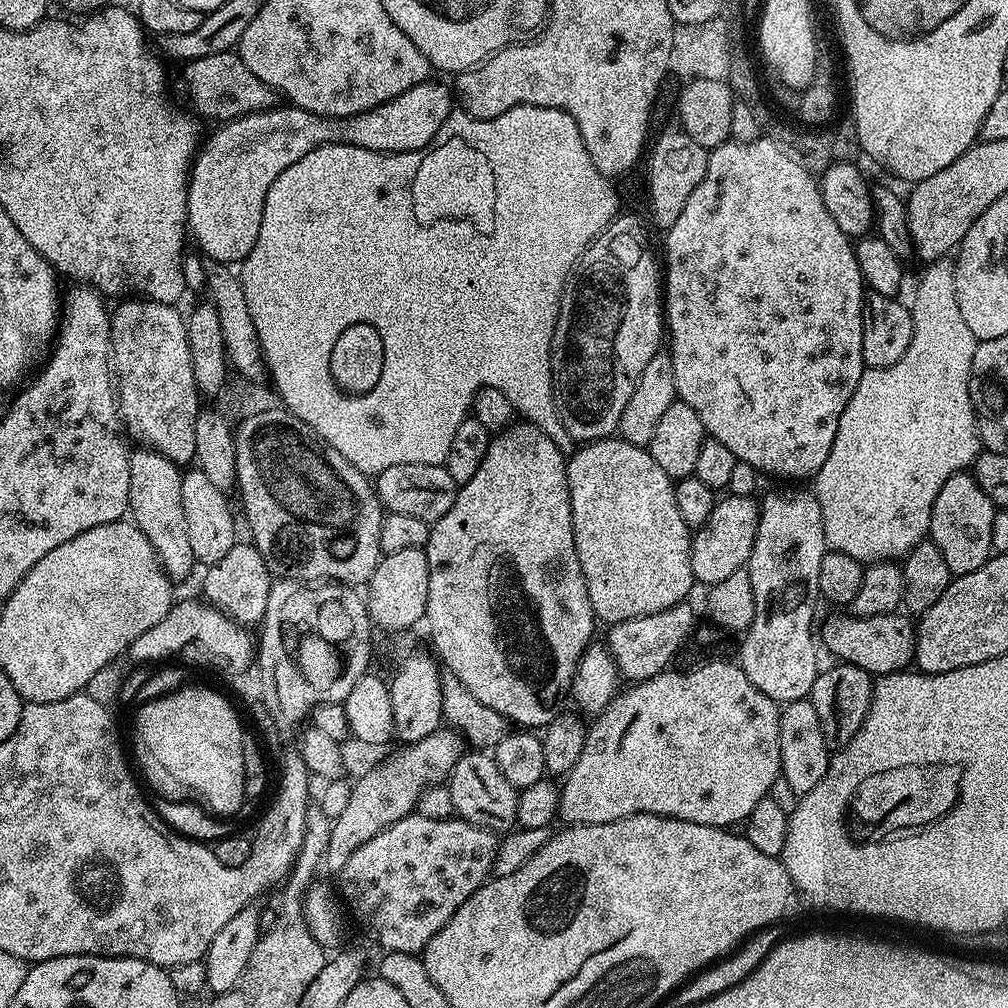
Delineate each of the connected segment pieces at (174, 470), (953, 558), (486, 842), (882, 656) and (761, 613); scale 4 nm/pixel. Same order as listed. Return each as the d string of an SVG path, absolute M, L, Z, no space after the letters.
M143 446L137 447L129 455L128 465L130 519L138 526L138 530L142 530L142 534L146 534L150 546L154 546L165 574L173 581L179 582L183 576L191 574L192 567L197 563L194 550L190 550L190 537L186 535L186 514L182 514L181 469L162 453Z
M961 470L949 476L948 481L938 490L938 498L934 498L934 506L930 514L928 536L942 550L942 558L946 558L953 577L970 574L978 570L993 555L990 542L990 522L994 522L997 507L992 499L980 488L975 475Z
M415 814L402 818L398 822L391 824L389 828L383 828L377 836L370 838L370 842L358 846L358 850L354 850L350 854L350 862L346 862L346 866L338 874L338 880L340 880L338 892L342 897L343 907L346 909L347 915L351 917L351 919L352 916L356 919L357 926L360 927L374 943L381 944L381 949L389 952L423 953L424 945L428 943L428 939L438 930L442 930L442 926L446 926L446 922L450 922L450 918L458 910L458 906L462 906L462 902L466 902L466 898L473 896L489 879L490 865L496 855L497 843L497 833L488 832L484 828L479 828L459 818L439 820L438 818L422 818Z
M895 611L877 616L847 615L832 616L824 624L824 644L836 655L837 661L858 666L876 678L905 671L913 663L916 655L916 629L907 615L900 616Z
M772 492L765 500L759 501L760 521L758 522L758 534L754 538L752 553L746 565L746 571L750 578L750 586L754 590L754 618L748 631L743 633L740 644L740 657L738 663L741 670L750 678L750 682L762 694L766 694L772 700L779 702L781 705L790 703L791 700L803 700L809 695L816 681L818 665L816 665L816 644L812 641L812 615L816 612L816 600L818 601L818 566L822 566L822 558L826 551L824 542L824 523L822 522L822 510L820 504L816 501L815 495L808 492Z

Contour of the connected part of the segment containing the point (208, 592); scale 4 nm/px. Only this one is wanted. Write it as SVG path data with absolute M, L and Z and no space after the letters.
M238 542L218 562L207 567L203 596L205 601L221 612L227 613L237 624L252 628L264 618L266 603L269 602L269 590L273 586L272 575L263 560L260 559L256 545L251 542Z

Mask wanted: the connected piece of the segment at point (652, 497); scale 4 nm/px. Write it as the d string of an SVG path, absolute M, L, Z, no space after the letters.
M619 438L585 443L567 457L566 463L574 546L592 610L597 617L611 626L685 603L689 599L688 591L694 587L692 536L688 524L682 522L682 514L678 514L672 477L654 462L647 448L639 448Z

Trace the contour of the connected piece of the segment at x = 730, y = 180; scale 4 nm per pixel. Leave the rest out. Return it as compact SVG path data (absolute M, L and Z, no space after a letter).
M771 138L758 140L729 139L727 142L709 151L706 174L702 178L702 182L698 182L698 186L694 186L694 194L690 194L682 214L678 214L678 222L674 222L674 226L666 229L665 236L668 236L664 240L664 256L668 259L668 276L666 272L662 280L662 292L666 297L666 328L667 331L668 328L672 331L670 355L674 366L674 382L676 383L677 397L690 406L694 406L694 414L698 414L698 418L702 418L702 426L705 433L711 439L722 442L722 446L726 446L726 450L730 450L730 454L734 454L736 461L750 462L750 466L754 466L757 473L764 474L764 472L769 472L770 475L781 476L784 480L804 480L807 476L808 479L815 477L830 454L830 446L834 446L834 438L838 434L838 422L840 421L842 410L846 410L846 406L850 402L850 398L854 394L862 374L866 371L864 359L862 358L862 310L864 309L866 285L856 261L853 241L845 232L838 230L838 222L834 222L834 218L830 218L830 210L826 210L826 202L822 202L822 194L820 193L817 177L809 172L807 168L798 166L798 162L794 162L794 158L790 158L785 154L777 146L776 141Z

